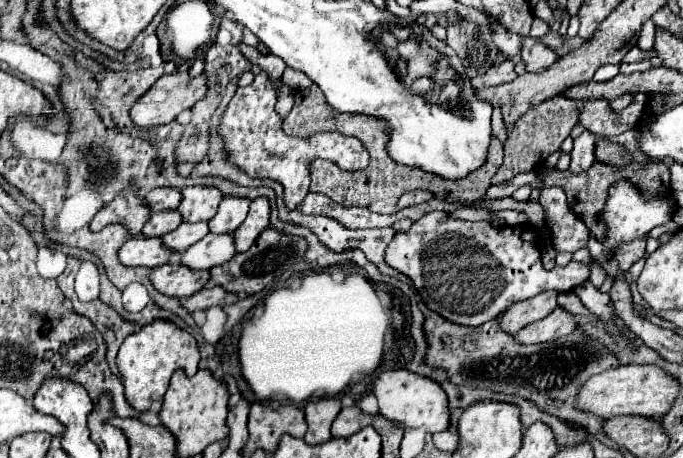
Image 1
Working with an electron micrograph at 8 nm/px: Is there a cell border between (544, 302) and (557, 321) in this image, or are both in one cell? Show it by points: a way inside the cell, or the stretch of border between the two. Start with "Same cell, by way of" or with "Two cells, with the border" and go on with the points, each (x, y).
Two cells, with the border (514, 336), (521, 329), (527, 327), (527, 325), (531, 325), (531, 323), (535, 323), (539, 319), (544, 319), (558, 306)

